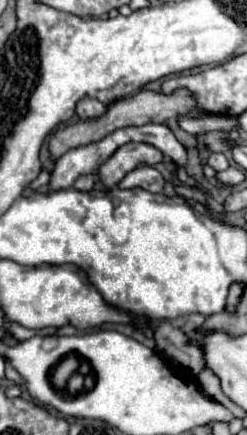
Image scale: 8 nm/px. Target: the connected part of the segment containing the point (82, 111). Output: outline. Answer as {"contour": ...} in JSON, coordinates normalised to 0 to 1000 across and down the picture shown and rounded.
{"contour":[[[332,223],[316,237],[308,237],[308,264],[324,274],[356,274],[356,264],[405,264],[405,255],[421,255],[421,237],[405,237],[397,228],[372,228],[372,223]]]}

